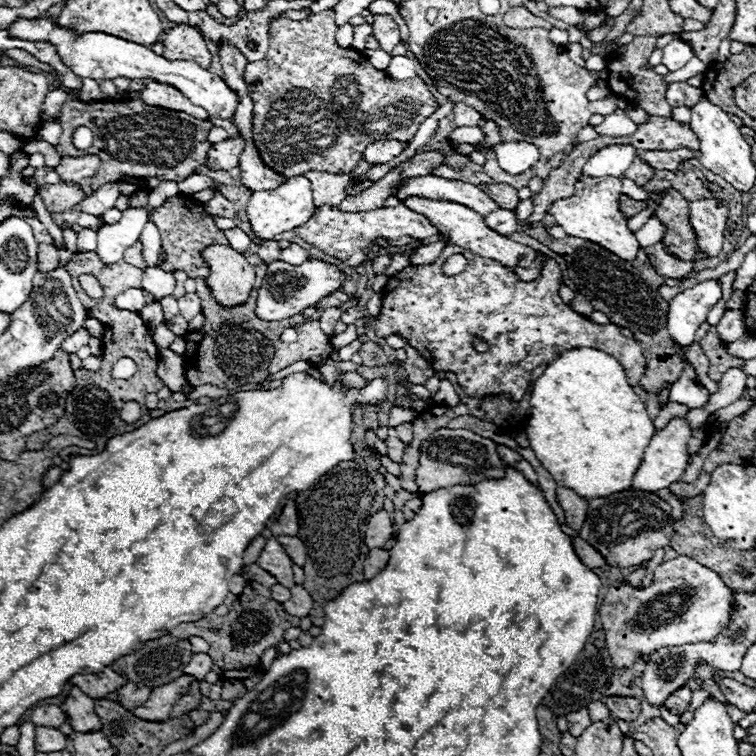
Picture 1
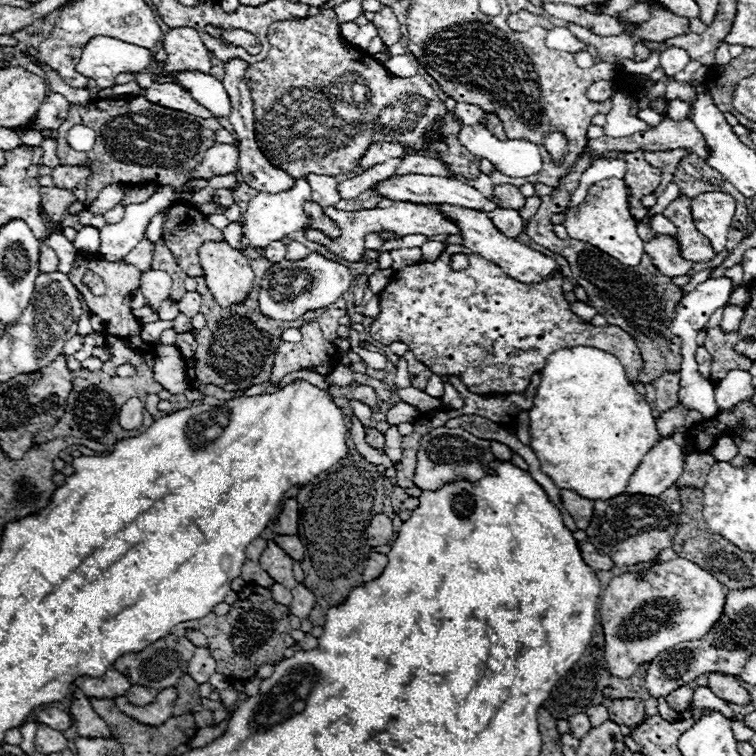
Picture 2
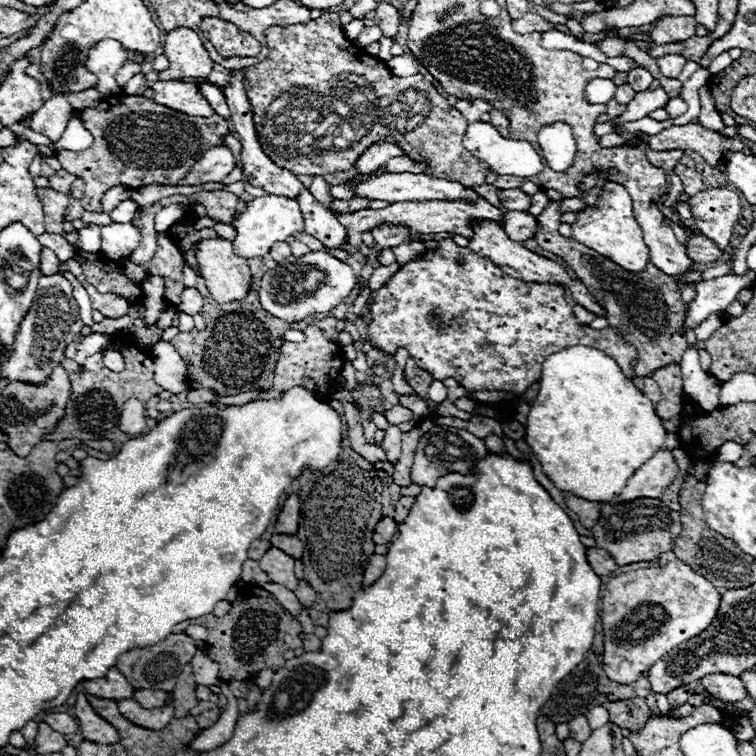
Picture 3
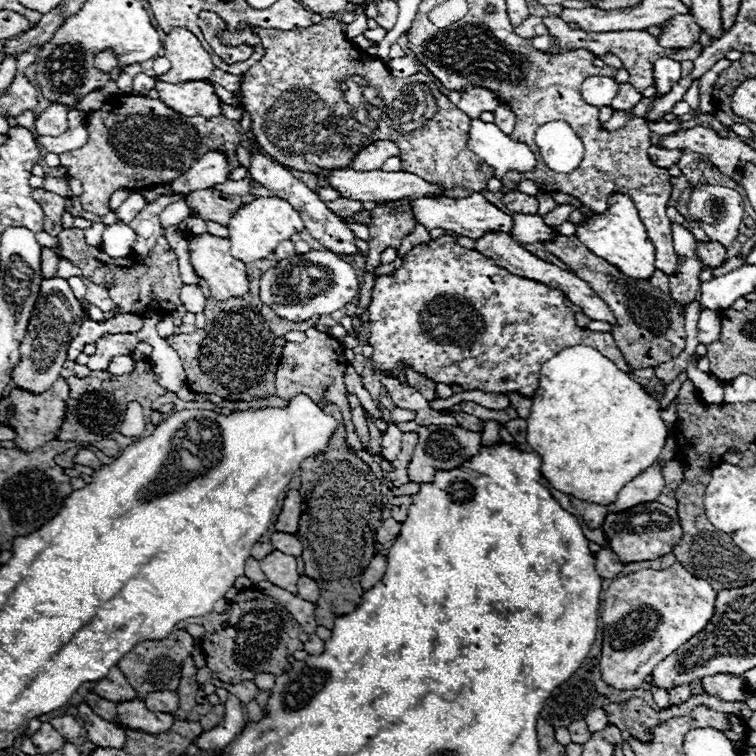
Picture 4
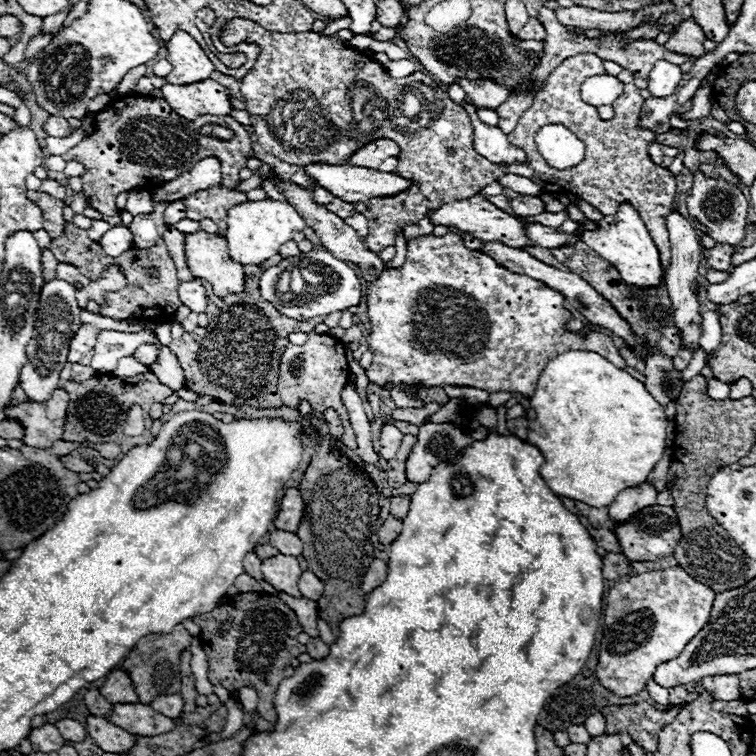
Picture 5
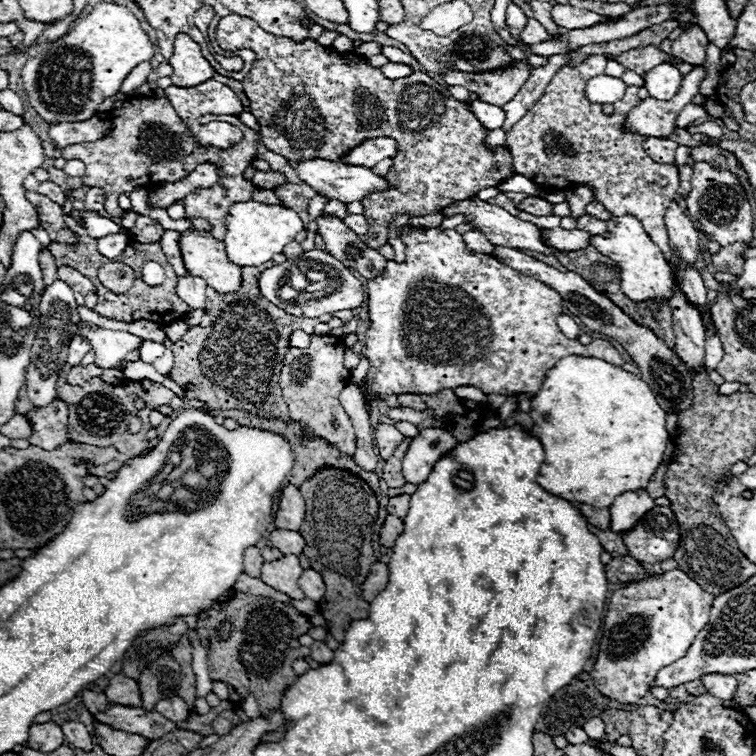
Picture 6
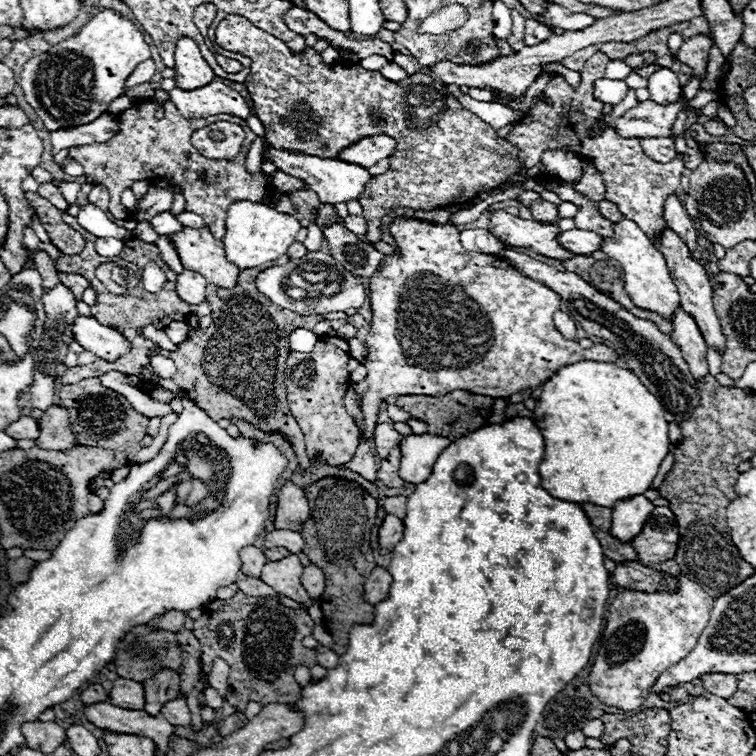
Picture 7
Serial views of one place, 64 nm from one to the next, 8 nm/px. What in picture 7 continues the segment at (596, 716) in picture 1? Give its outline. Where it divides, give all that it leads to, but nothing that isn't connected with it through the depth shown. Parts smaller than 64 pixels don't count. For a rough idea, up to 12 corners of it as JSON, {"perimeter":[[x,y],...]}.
{"perimeter":[[590,720],[582,728],[586,738],[600,738],[604,724]]}

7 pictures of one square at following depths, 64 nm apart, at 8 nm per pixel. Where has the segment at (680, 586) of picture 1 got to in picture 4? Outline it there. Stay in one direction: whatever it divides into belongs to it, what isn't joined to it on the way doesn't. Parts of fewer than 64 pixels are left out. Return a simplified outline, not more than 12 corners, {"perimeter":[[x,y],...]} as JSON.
{"perimeter":[[678,562],[616,578],[602,680],[640,688],[696,636],[716,592]]}

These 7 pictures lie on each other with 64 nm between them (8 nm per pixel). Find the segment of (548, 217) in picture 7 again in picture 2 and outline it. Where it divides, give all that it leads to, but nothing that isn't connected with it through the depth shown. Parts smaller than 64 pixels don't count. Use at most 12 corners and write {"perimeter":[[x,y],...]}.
{"perimeter":[[494,186],[498,206],[520,210],[524,194],[514,186]]}

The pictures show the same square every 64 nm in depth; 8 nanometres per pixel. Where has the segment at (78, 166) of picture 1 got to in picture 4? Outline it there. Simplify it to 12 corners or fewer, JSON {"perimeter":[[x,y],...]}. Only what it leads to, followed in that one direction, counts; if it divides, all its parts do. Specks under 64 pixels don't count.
{"perimeter":[[44,178],[42,188],[58,196],[68,196],[68,182]]}

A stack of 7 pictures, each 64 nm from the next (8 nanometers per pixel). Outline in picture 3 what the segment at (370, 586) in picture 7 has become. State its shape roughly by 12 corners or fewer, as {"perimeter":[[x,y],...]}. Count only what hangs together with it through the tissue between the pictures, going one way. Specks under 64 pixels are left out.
{"perimeter":[[382,554],[370,556],[362,586],[370,586],[386,570]]}

